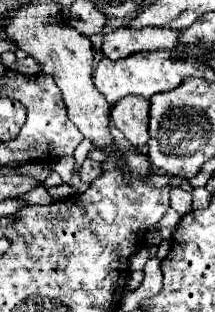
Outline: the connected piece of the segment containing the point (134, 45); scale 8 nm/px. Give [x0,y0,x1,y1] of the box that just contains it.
[102,26,180,60]

